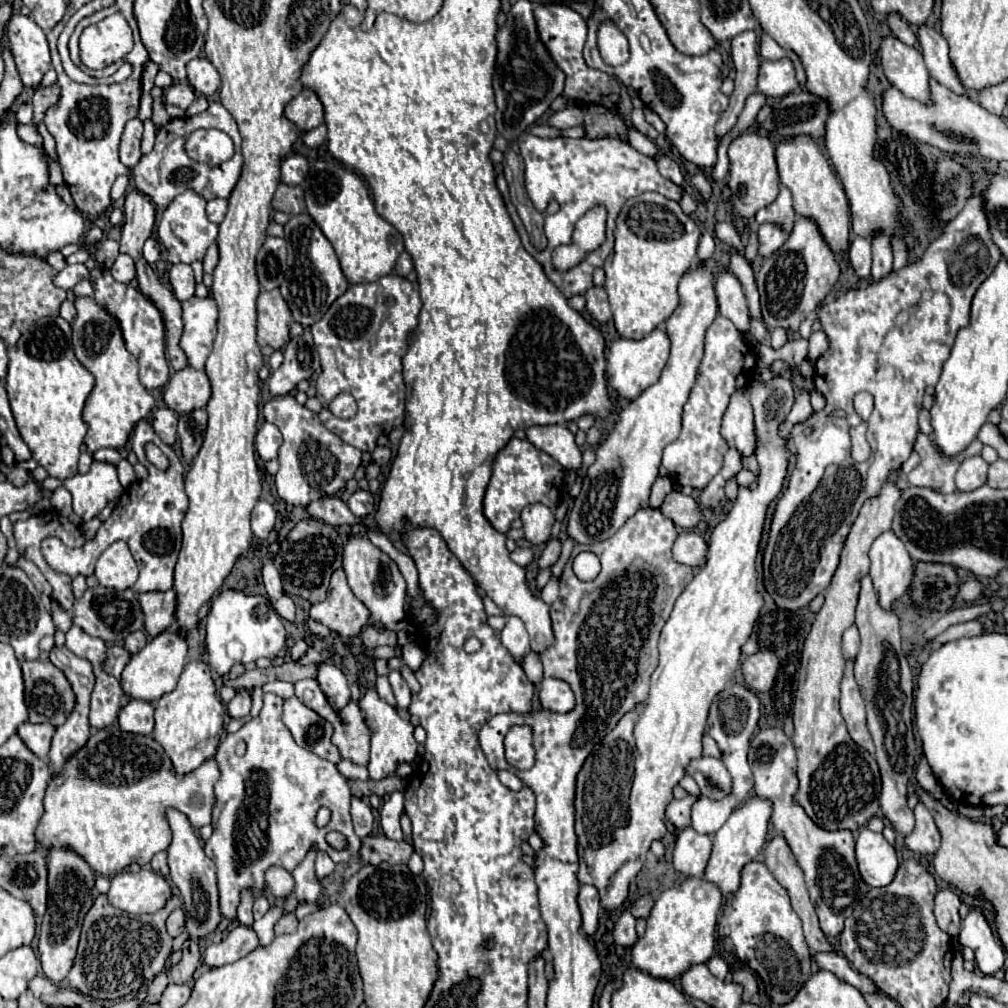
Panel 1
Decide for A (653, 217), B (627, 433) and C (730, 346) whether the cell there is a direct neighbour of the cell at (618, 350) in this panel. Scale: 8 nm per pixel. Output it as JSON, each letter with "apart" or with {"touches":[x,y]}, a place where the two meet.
{"A":{"touches":[643,337]},"B":{"touches":[662,368]},"C":"apart"}

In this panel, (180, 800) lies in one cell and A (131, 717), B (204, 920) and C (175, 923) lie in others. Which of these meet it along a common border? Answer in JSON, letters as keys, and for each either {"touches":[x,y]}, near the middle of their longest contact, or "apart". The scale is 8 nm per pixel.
{"A":{"touches":[131,732]},"B":{"touches":[170,826]},"C":"apart"}

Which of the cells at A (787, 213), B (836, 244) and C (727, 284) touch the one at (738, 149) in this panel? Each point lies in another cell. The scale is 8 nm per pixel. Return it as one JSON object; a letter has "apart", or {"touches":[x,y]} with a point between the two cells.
{"A":{"touches":[768,204]},"B":{"touches":[776,164]},"C":"apart"}

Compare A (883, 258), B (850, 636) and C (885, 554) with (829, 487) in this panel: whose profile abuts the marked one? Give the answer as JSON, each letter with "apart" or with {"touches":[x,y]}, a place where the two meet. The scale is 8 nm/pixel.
{"A":{"touches":[882,278]},"B":"apart","C":"apart"}

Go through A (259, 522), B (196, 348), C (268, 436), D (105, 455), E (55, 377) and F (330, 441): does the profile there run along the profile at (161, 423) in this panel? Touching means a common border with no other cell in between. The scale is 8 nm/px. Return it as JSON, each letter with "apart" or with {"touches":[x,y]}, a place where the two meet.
{"A":"apart","B":"apart","C":"apart","D":"apart","E":"apart","F":"apart"}

